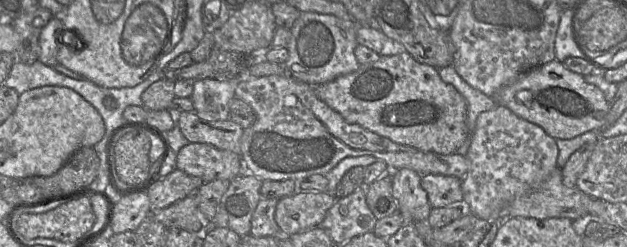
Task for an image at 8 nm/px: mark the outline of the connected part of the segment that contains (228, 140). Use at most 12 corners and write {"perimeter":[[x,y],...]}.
{"perimeter":[[195,111],[176,115],[190,143],[240,155],[243,130]]}

